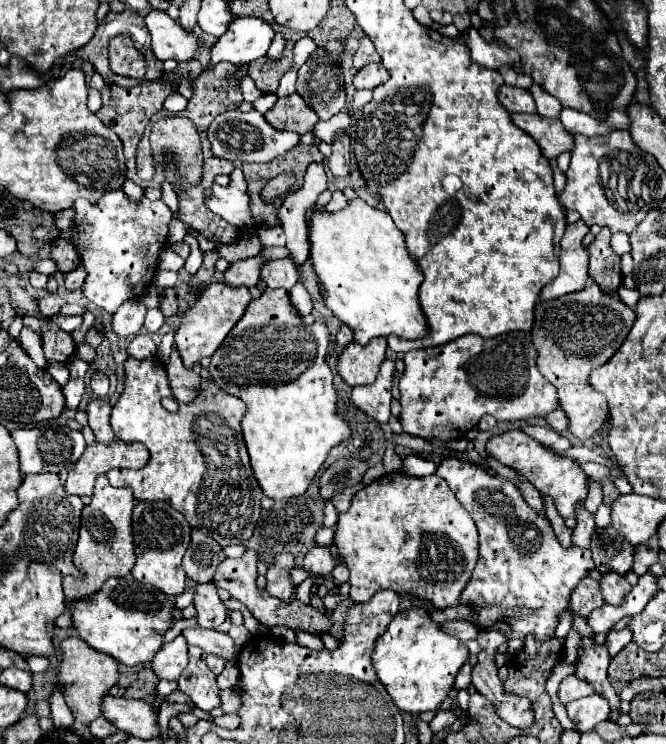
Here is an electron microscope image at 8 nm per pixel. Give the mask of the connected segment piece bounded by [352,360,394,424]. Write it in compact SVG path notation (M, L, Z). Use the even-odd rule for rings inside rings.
M384 360L374 384L358 386L352 390L354 406L360 408L362 412L366 412L368 416L372 416L380 424L386 424L390 420L392 374L394 374L394 362Z

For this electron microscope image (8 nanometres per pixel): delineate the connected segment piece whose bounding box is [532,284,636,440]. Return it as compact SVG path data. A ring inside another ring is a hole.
M598 284L554 300L538 302L536 306L532 340L538 350L538 370L556 386L560 408L570 420L568 430L578 440L592 438L608 420L608 402L590 386L588 376L594 368L606 364L614 356L634 320L634 310L616 296L604 294Z

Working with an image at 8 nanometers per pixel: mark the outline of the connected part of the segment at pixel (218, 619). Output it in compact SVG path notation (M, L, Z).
M190 582L190 586L196 590L194 606L196 606L196 612L198 612L198 616L196 616L198 626L200 628L218 628L226 620L228 610L222 604L216 586L212 582L208 582L208 584Z

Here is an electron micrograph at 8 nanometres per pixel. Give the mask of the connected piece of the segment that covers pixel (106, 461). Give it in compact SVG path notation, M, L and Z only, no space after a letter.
M114 440L112 444L90 444L74 470L68 474L64 484L68 494L76 496L92 496L94 482L100 474L106 474L112 468L130 468L140 470L146 466L150 452L142 444L124 444L122 440Z

